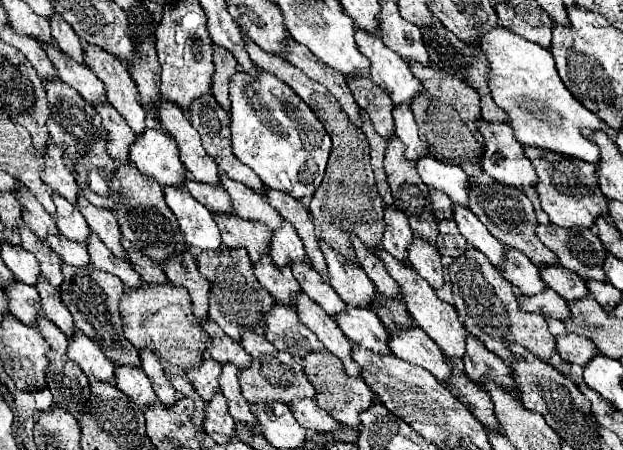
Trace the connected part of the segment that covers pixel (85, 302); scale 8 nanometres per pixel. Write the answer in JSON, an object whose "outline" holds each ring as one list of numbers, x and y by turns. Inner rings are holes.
{"outline":[[62,263,62,275,64,275,64,281,58,289,60,299,72,313,76,329,86,333,94,341,98,341,100,349,114,365,136,365,138,367,140,365,138,349,134,349,134,345,130,345,130,341,122,333,122,319,120,319,120,311,118,311,118,301,124,293,122,281,116,275,98,271,90,265,86,269,78,269,74,265]]}

